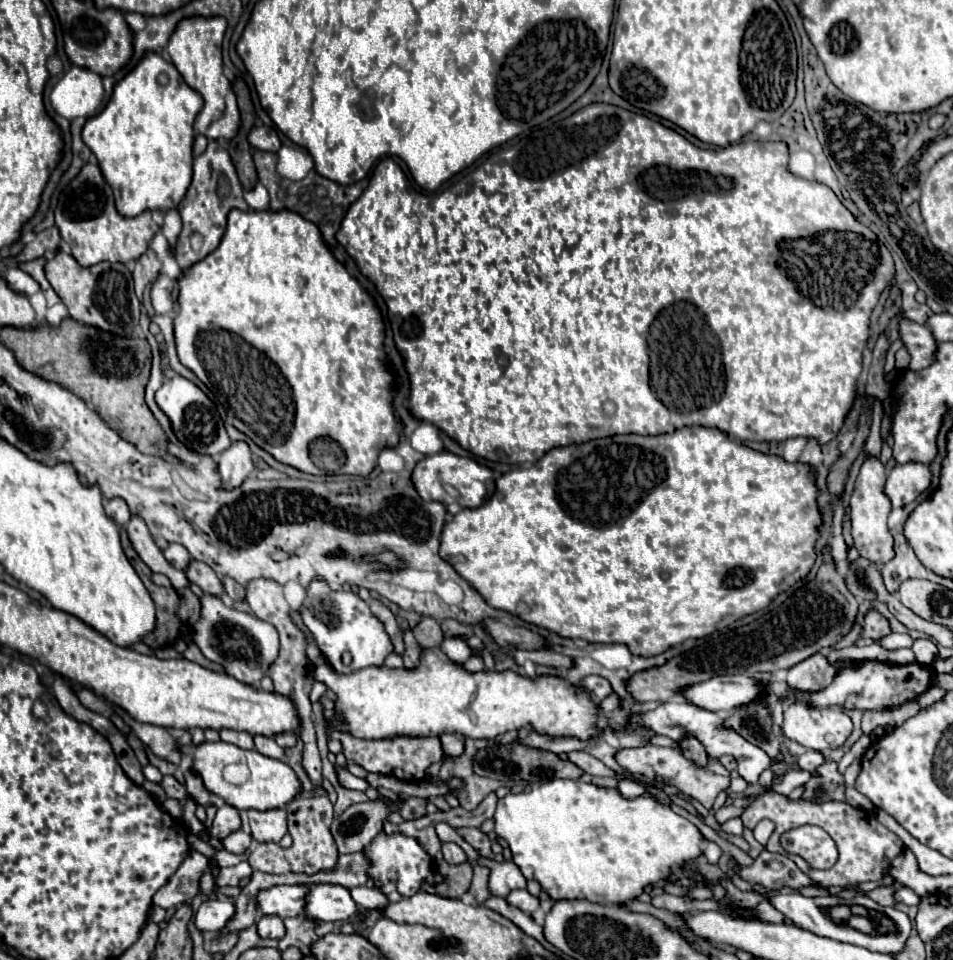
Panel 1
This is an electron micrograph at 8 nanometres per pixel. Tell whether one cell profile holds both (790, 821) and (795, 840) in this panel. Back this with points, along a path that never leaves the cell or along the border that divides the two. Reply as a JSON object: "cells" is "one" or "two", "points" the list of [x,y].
{"cells":"two","points":[[786,854],[786,850],[780,845],[780,837],[786,831],[796,829],[796,827],[803,827],[804,825],[820,827]]}

